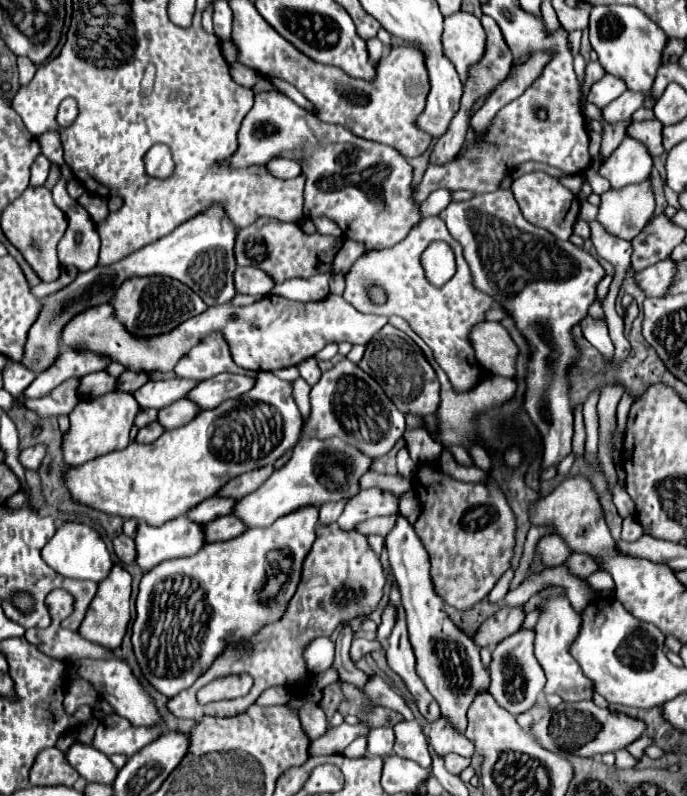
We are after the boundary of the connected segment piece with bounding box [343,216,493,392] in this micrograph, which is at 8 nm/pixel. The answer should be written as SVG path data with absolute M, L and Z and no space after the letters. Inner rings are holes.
M431 216L419 222L401 244L395 244L385 250L365 252L345 274L345 284L347 288L343 298L349 304L353 304L359 312L405 318L411 324L411 328L433 348L435 360L447 372L455 390L463 392L473 388L481 380L481 376L487 374L475 360L475 352L469 342L469 332L477 322L485 320L485 312L491 308L493 300L489 300L489 296L473 288L471 272L463 258L461 244L449 234L445 222L439 216ZM435 240L447 242L457 258L457 272L453 280L449 280L443 288L429 284L421 266L423 250ZM371 286L379 286L387 294L387 300L383 304L371 302L369 298Z

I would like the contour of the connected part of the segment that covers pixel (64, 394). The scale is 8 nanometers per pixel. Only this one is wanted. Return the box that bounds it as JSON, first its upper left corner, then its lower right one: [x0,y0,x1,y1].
[27,378,79,418]

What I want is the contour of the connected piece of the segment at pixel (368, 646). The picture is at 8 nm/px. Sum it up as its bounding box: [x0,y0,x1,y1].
[350,638,381,661]

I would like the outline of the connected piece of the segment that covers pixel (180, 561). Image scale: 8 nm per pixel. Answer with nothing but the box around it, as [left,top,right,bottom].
[133,508,319,698]

